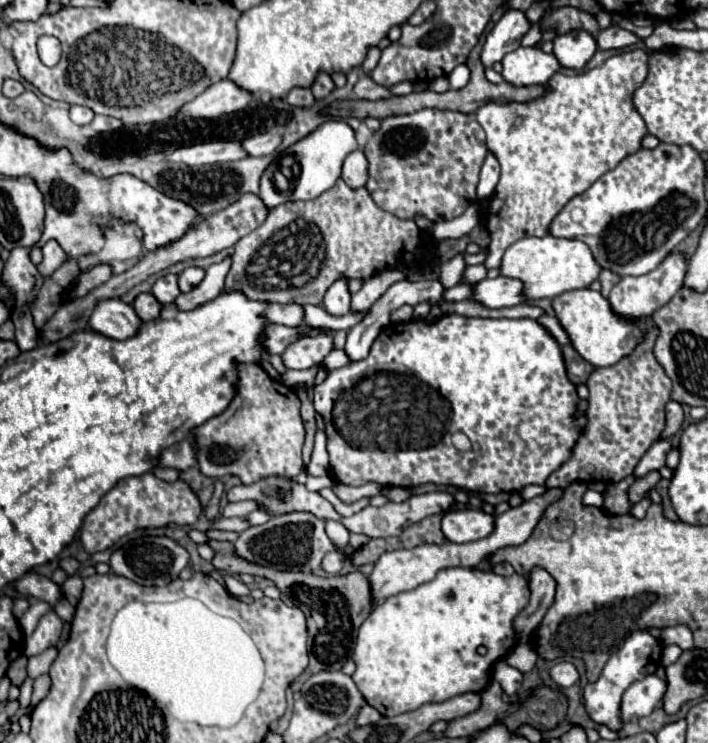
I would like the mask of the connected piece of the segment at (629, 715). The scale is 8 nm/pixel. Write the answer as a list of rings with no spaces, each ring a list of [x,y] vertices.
[[[655,675],[635,681],[621,699],[621,719],[631,721],[635,717],[647,717],[655,709],[655,705],[661,703],[663,693],[665,681]]]

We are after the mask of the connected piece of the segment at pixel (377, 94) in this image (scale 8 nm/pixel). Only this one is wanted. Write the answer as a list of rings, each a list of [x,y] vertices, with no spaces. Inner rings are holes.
[[[363,77],[357,81],[357,85],[353,87],[353,93],[359,99],[369,99],[369,101],[377,101],[377,99],[389,99],[393,97],[393,93],[389,93],[389,87],[385,85],[377,85],[371,77]]]

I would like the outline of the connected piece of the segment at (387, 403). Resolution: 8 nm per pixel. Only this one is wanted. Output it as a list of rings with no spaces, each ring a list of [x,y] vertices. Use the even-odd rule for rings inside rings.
[[[443,315],[441,319],[437,319],[435,323],[429,323],[429,321],[407,321],[407,323],[389,323],[381,333],[379,337],[375,339],[369,355],[363,359],[363,361],[355,361],[355,363],[349,363],[341,369],[335,369],[331,371],[323,383],[315,385],[315,395],[313,395],[313,407],[315,411],[323,417],[325,421],[325,435],[327,435],[327,451],[329,451],[329,469],[333,473],[333,477],[343,483],[343,485],[359,485],[359,483],[379,483],[379,485],[385,485],[385,487],[419,487],[419,485],[425,485],[425,483],[435,483],[435,485],[455,485],[455,487],[463,487],[463,489],[469,489],[469,491],[481,491],[481,493],[499,493],[499,491],[521,491],[523,487],[535,483],[535,485],[545,485],[547,477],[557,471],[571,455],[573,455],[573,445],[577,445],[577,437],[581,437],[581,429],[585,429],[585,415],[577,415],[577,401],[579,401],[579,395],[577,395],[577,389],[573,383],[569,383],[567,379],[567,373],[565,373],[565,363],[563,363],[563,355],[561,355],[561,349],[557,345],[557,341],[535,321],[535,319],[465,319],[465,317],[459,317],[459,315]],[[453,433],[465,433],[469,437],[469,441],[473,443],[473,449],[467,451],[467,453],[461,453],[453,447],[451,443],[451,435]]]

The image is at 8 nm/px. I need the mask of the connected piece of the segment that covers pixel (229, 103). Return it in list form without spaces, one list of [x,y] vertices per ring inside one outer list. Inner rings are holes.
[[[221,79],[197,95],[189,105],[183,105],[177,113],[193,119],[217,119],[221,115],[237,113],[251,103],[251,95],[239,89],[233,81]]]

